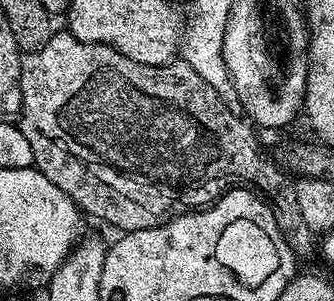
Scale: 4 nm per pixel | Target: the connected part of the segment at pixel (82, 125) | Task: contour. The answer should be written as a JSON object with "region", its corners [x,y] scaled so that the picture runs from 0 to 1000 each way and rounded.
{"region":[[[204,106],[162,110],[138,153],[78,176],[63,199],[57,415],[69,452],[81,452],[81,468],[93,478],[99,551],[123,565],[129,585],[141,585],[141,598],[153,598],[153,611],[189,625],[189,638],[213,648],[222,671],[251,674],[254,645],[266,645],[266,674],[249,684],[257,714],[281,711],[284,721],[305,724],[308,734],[329,738],[338,751],[353,751],[353,767],[362,771],[437,764],[455,751],[482,748],[509,718],[566,704],[581,691],[611,691],[647,671],[680,631],[751,631],[802,678],[805,701],[823,718],[823,744],[835,757],[835,771],[853,787],[877,841],[892,850],[931,841],[943,767],[925,754],[919,731],[907,731],[907,701],[895,694],[895,651],[880,595],[850,561],[841,568],[811,528],[781,515],[781,485],[769,475],[766,452],[757,449],[760,422],[719,375],[710,375],[713,382],[698,375],[710,372],[701,372],[650,316],[644,292],[632,292],[632,279],[620,279],[620,266],[608,266],[608,252],[596,252],[596,239],[584,239],[584,226],[572,226],[548,199],[503,206],[497,219],[416,213],[404,199],[368,186],[353,166],[338,166],[329,153],[260,146]]]}

